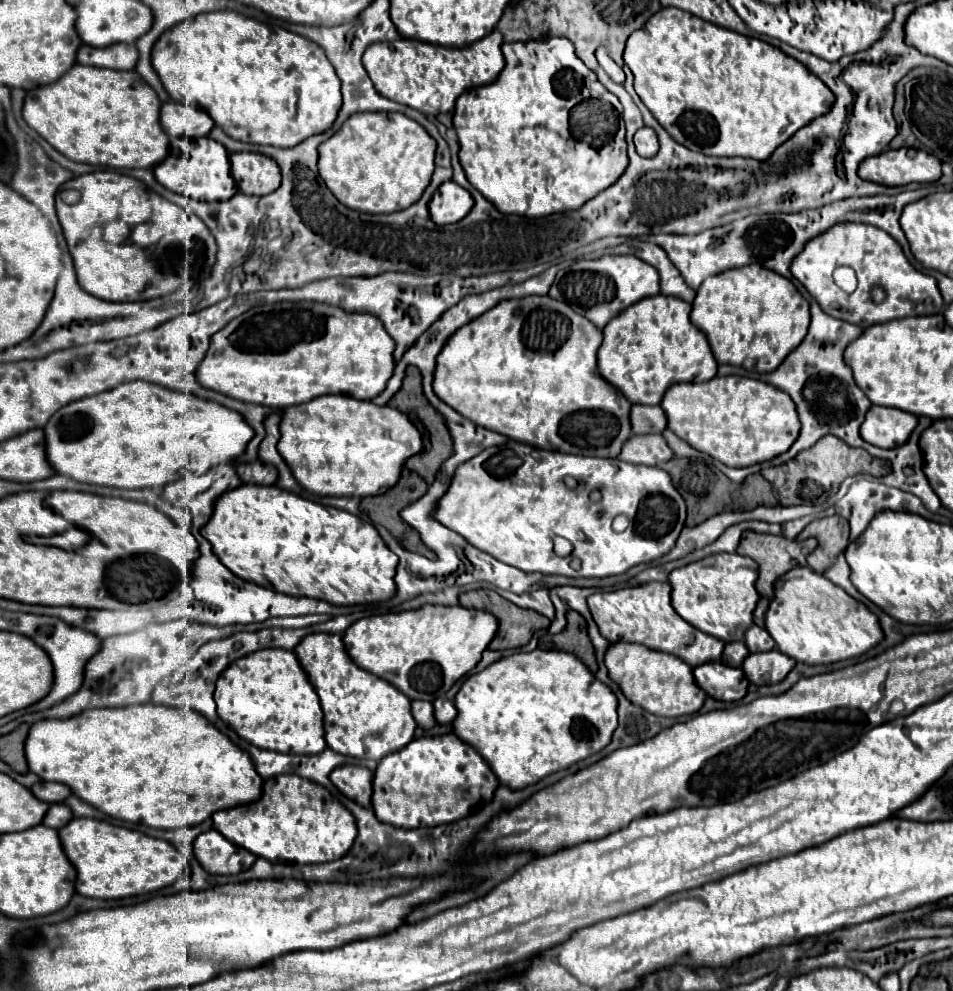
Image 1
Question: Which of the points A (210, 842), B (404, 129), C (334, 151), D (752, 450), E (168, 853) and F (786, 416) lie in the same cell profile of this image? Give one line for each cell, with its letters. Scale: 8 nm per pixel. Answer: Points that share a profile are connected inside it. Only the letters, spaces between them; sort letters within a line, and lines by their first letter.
A
B C
D F
E

